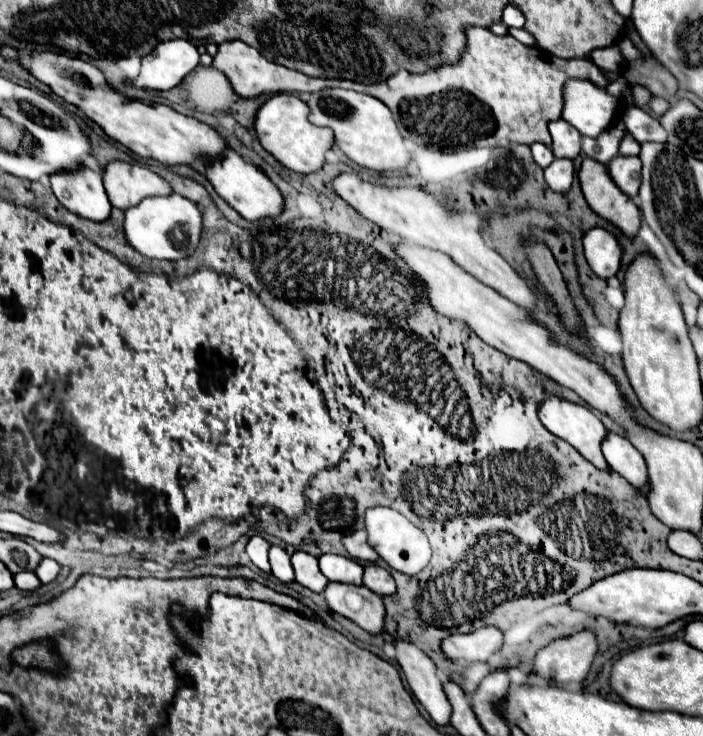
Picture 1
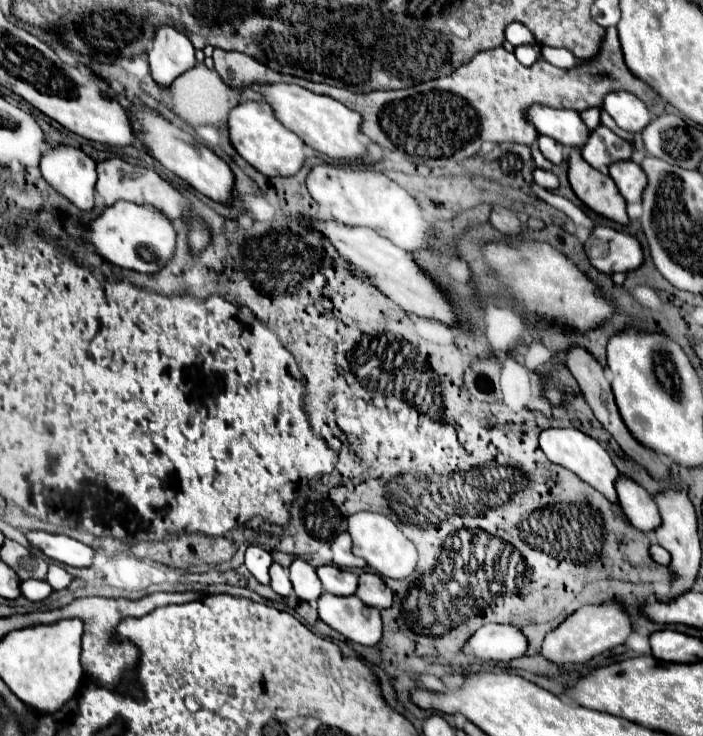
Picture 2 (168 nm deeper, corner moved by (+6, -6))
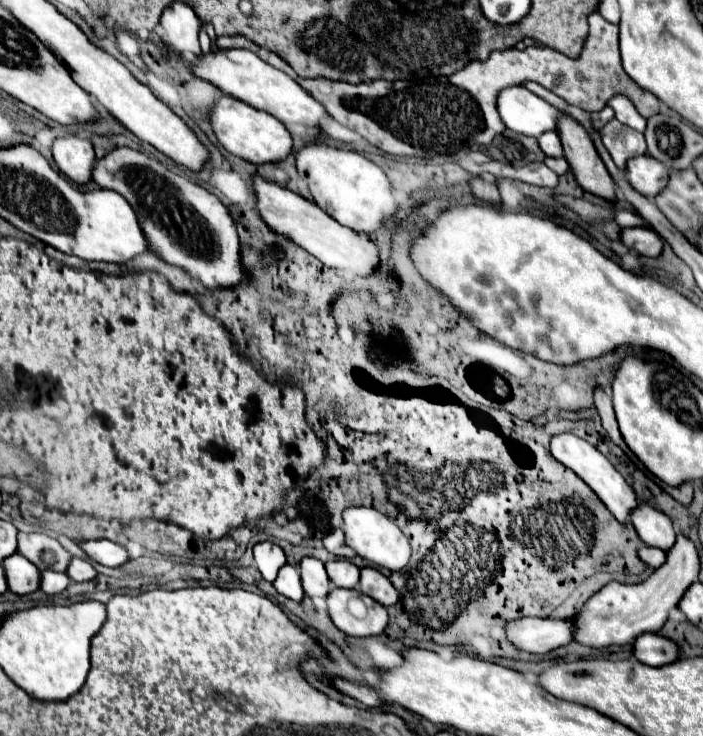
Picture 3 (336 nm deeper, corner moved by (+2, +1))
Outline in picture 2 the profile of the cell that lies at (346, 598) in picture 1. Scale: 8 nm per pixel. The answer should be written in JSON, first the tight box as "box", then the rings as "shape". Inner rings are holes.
{"box":[319,594,381,646],"shape":[[[321,594],[319,618],[357,644],[377,646],[381,640],[379,610],[365,606],[357,596]]]}

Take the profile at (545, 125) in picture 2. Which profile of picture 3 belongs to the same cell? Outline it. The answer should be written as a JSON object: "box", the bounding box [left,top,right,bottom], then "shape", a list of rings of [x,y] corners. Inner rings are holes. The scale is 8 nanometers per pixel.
{"box":[497,87,561,137],"shape":[[[523,87],[501,89],[499,95],[497,95],[497,111],[499,111],[499,117],[509,131],[515,131],[515,133],[521,133],[521,135],[531,135],[531,137],[539,137],[545,131],[555,131],[557,119],[561,115],[557,107],[553,107],[551,103],[543,101],[541,97],[533,95],[531,91],[523,89]]]}

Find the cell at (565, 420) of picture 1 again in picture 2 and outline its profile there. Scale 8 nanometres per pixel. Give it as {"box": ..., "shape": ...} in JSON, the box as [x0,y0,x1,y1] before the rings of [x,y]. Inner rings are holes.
{"box":[539,428,619,500],"shape":[[[547,428],[541,432],[539,436],[541,448],[547,454],[547,458],[555,464],[565,466],[567,470],[575,472],[583,482],[587,482],[589,486],[597,488],[601,494],[605,494],[609,500],[617,500],[617,492],[615,492],[615,478],[619,476],[617,466],[613,464],[613,460],[609,458],[607,450],[591,436],[583,434],[577,428]]]}

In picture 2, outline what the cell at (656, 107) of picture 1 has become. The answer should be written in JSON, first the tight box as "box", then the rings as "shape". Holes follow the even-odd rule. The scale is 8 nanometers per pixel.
{"box":[603,92,651,132],"shape":[[[609,92],[603,102],[603,110],[627,132],[641,132],[651,122],[649,108],[629,92]]]}

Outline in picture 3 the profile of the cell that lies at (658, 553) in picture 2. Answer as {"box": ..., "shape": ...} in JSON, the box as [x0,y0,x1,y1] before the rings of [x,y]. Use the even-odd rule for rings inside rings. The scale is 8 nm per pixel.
{"box":[639,547,665,569],"shape":[[[643,547],[643,549],[639,551],[639,559],[641,559],[647,567],[657,569],[657,567],[661,567],[661,565],[665,563],[665,553],[663,553],[663,551],[657,551],[655,547]]]}

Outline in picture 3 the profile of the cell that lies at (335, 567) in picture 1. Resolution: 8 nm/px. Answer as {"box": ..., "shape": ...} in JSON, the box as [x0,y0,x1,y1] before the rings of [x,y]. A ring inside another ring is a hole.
{"box":[325,559,359,589],"shape":[[[337,559],[331,563],[325,563],[329,579],[335,587],[343,589],[355,589],[359,585],[359,567],[353,565],[347,559]]]}

